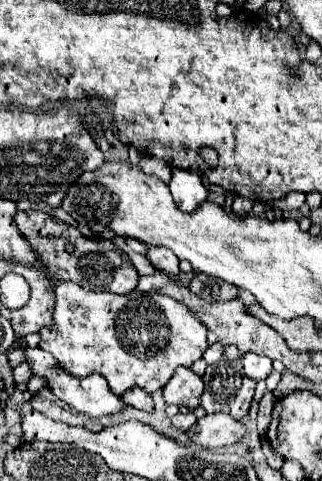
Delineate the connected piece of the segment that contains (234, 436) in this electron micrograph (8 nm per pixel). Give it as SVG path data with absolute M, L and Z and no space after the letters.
M205 414L187 432L189 440L205 450L231 446L245 434L243 422L233 422L229 414Z

